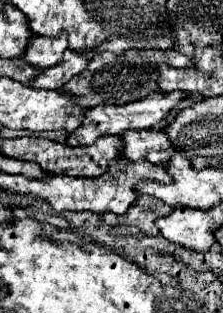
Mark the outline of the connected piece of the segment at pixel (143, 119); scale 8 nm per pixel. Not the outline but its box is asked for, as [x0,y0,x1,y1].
[68,92,186,146]

